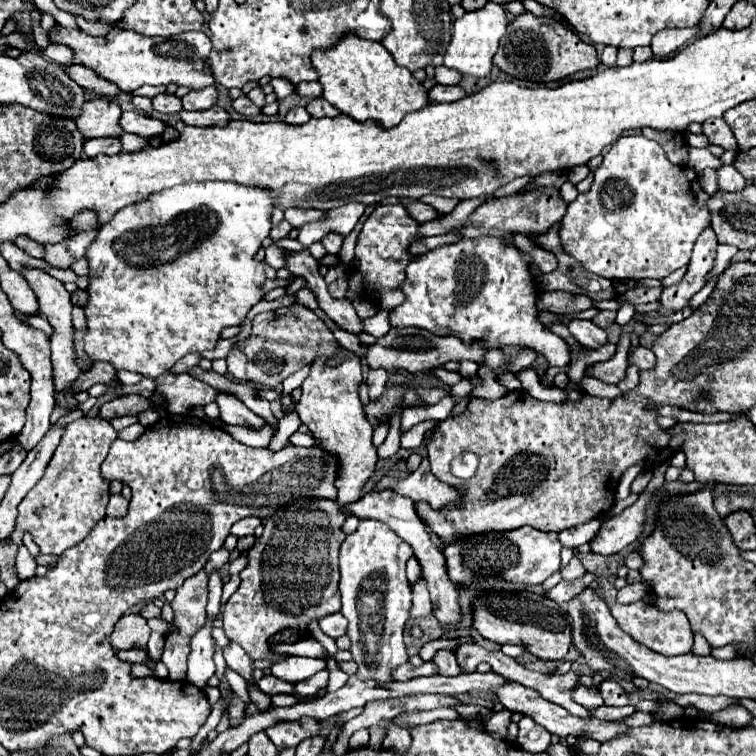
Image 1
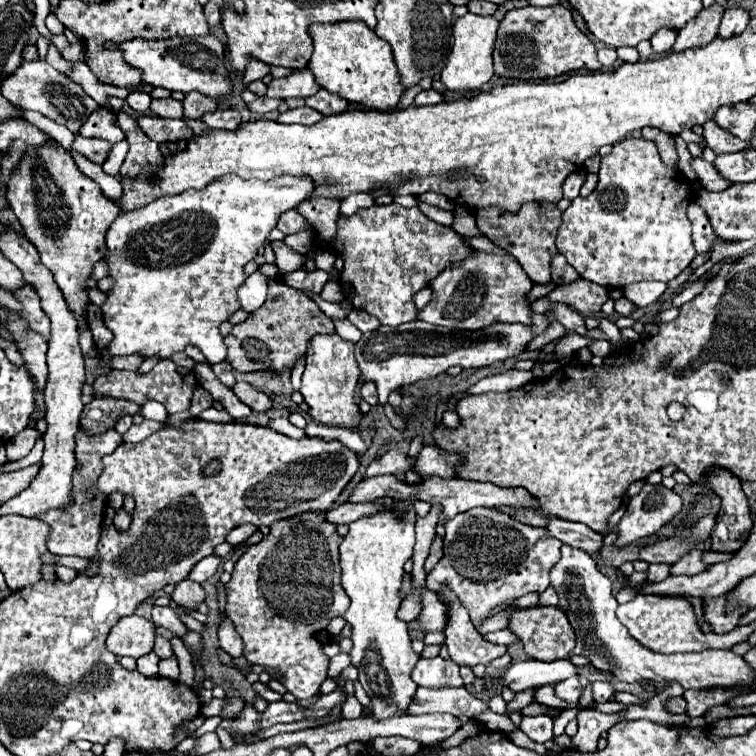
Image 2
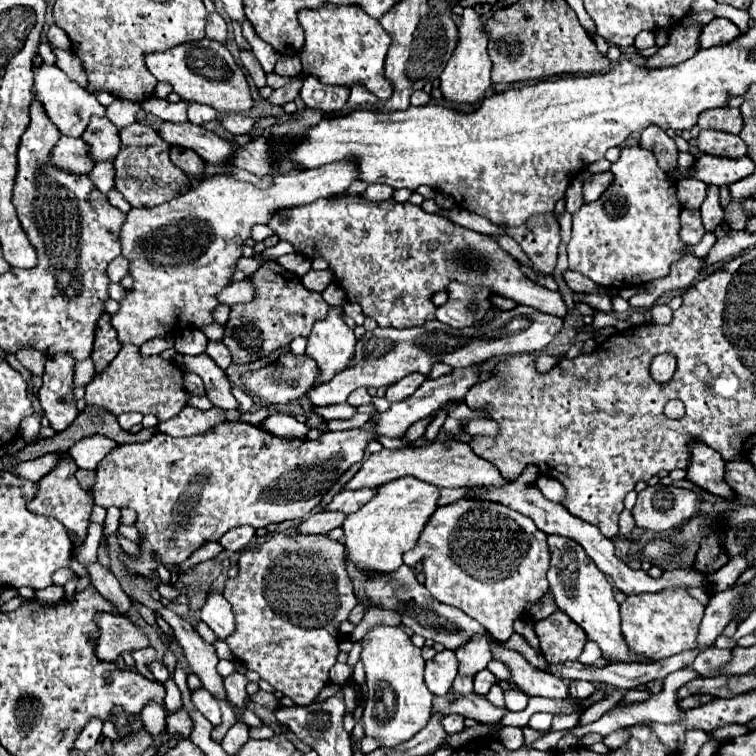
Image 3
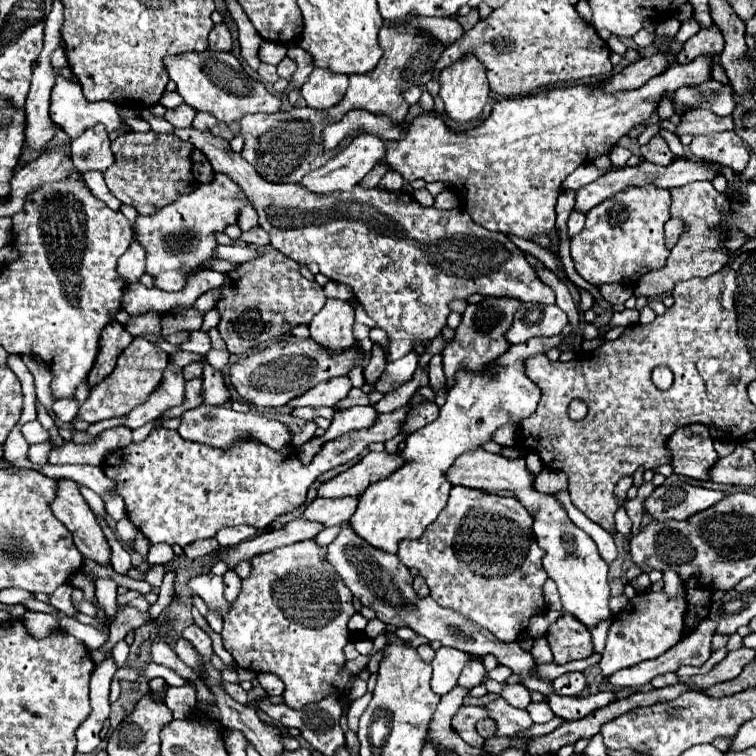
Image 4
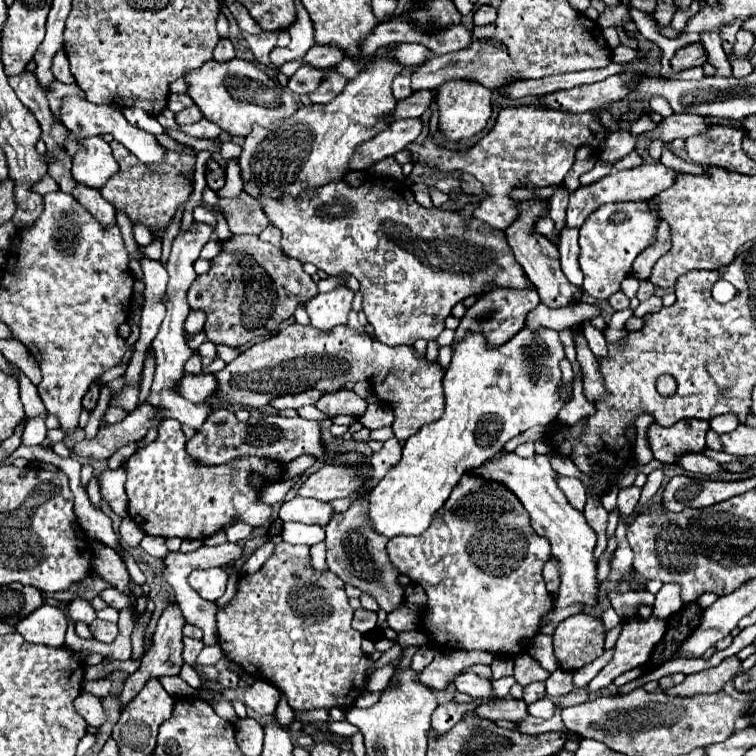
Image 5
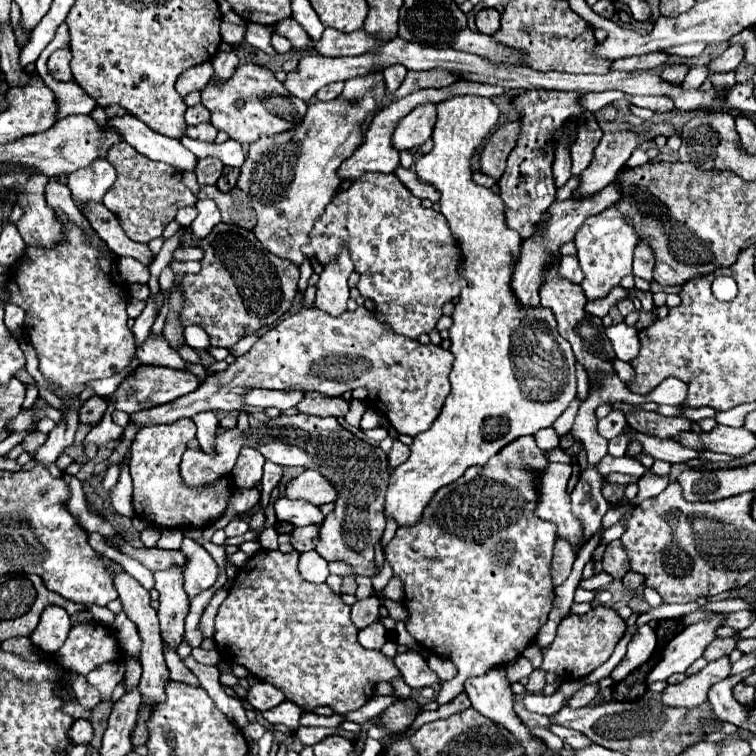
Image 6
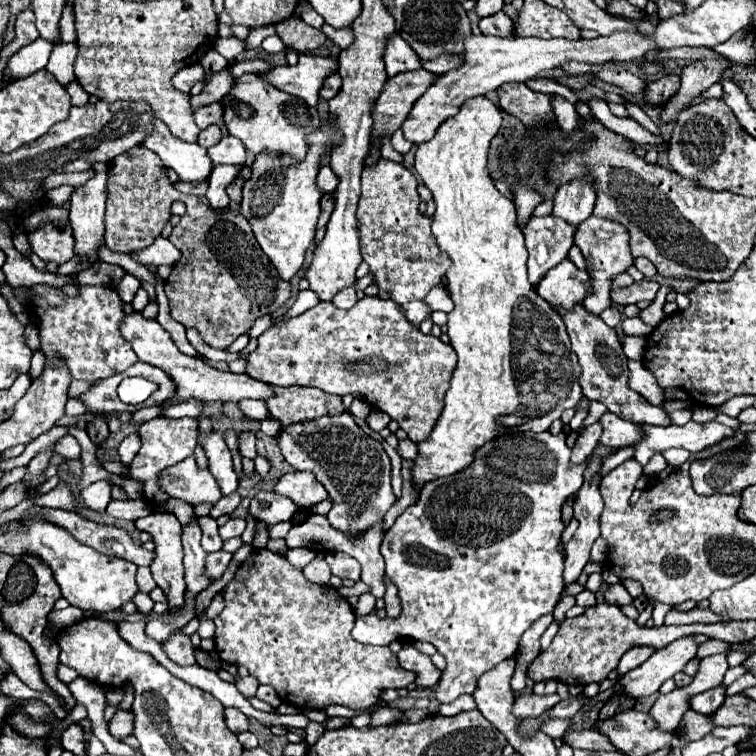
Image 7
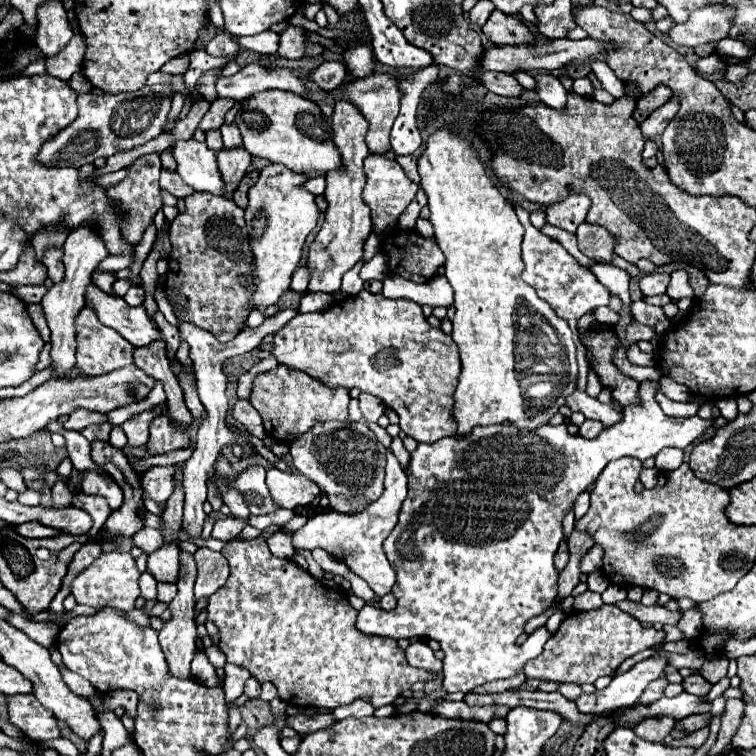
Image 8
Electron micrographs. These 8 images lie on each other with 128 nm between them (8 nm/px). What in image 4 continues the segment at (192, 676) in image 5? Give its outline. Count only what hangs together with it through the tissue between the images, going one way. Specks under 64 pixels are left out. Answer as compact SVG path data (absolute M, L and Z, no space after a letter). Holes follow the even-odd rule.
M192 684L182 688L168 688L166 706L172 710L174 718L188 718L196 712L196 690Z

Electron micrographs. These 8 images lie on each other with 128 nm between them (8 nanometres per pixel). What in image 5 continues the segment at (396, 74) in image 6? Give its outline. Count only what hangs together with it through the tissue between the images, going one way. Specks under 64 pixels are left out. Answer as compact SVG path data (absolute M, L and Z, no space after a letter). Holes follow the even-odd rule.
M408 74L396 76L396 80L394 80L394 84L392 84L392 90L394 90L394 98L396 98L396 100L404 100L404 98L412 96L410 76L408 76Z

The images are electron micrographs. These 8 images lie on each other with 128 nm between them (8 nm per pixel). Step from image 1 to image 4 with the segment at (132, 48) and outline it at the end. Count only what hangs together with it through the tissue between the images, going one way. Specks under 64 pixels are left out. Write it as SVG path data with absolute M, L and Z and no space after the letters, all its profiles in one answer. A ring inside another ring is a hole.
M186 52L180 56L166 56L164 68L168 78L176 84L176 92L194 110L210 112L222 122L238 122L246 114L256 112L278 112L280 100L272 96L264 84L252 80L230 52Z

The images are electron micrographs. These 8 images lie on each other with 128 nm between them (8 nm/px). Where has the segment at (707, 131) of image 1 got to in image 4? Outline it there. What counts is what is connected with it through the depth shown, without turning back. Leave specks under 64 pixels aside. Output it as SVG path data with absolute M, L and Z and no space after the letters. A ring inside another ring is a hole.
M736 132L696 136L690 144L690 152L698 160L722 164L732 168L734 172L742 172L750 158L748 146L740 140L740 136L736 136Z

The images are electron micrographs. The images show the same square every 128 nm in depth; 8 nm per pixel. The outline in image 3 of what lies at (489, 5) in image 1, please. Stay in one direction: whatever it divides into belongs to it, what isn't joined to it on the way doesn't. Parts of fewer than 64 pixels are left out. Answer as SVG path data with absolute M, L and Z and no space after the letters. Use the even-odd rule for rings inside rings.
M464 8L462 22L458 26L458 46L456 46L452 58L448 60L448 64L440 76L440 90L442 90L444 98L448 98L450 102L474 104L476 100L480 100L484 96L486 88L490 86L492 60L488 58L488 52L486 52L488 38L490 36L484 28L482 18L472 8Z

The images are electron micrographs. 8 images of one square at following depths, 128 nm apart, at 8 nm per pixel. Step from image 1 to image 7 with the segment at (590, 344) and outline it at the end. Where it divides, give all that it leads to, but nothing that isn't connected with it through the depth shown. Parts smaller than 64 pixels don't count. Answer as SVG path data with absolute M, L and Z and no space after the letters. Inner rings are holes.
M382 158L378 164L362 170L362 194L356 212L362 258L370 266L370 274L374 276L372 282L378 290L386 292L416 328L432 314L424 302L426 294L440 284L448 270L448 254L440 252L440 246L430 232L432 218L420 214L418 204L416 178L402 164Z

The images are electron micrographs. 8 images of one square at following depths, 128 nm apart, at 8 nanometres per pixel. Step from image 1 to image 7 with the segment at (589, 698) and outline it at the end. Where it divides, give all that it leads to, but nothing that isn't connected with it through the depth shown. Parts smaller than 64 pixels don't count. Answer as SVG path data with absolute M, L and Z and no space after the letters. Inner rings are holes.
M348 412L340 416L320 416L318 420L304 420L282 428L278 448L290 466L316 474L332 500L332 510L326 518L332 528L340 528L346 536L360 536L360 532L378 524L396 500L390 486L388 454L382 444L370 438ZM188 456L180 464L162 472L160 484L166 494L186 500L192 506L198 506L202 502L216 504L222 498L214 476L208 470L200 470L194 456Z

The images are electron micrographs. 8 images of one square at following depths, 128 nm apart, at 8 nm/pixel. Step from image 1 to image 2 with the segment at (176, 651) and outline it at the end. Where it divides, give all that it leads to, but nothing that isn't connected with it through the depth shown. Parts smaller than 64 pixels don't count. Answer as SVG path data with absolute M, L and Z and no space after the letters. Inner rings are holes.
M190 578L182 580L182 582L176 586L174 594L172 594L172 602L174 602L176 606L186 608L186 610L196 610L198 604L202 604L204 600L206 600L206 592L204 592L202 584L198 584L198 582L190 580ZM176 656L172 658L166 658L166 660L160 660L160 676L162 678L168 678L168 680L178 680L178 660Z

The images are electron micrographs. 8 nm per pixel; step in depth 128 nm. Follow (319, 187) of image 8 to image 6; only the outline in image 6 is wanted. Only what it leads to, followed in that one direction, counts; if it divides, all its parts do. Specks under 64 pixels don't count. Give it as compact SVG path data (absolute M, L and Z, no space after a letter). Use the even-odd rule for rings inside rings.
M458 80L456 84L452 86L444 86L444 88L426 88L426 90L420 90L420 92L414 92L402 100L392 100L388 106L384 106L382 110L376 112L376 116L372 118L368 130L366 130L366 136L364 136L364 144L354 152L354 156L350 156L348 160L342 162L338 174L340 178L350 178L350 180L358 180L360 174L366 174L366 172L396 172L396 168L400 166L400 154L392 148L390 144L390 136L398 124L400 118L404 118L406 114L410 114L416 106L420 104L426 104L426 102L442 102L442 100L448 100L450 96L456 96L456 94L480 94L480 96L502 96L506 94L508 90L500 88L500 86L492 86L492 84L478 84L478 82L468 82L468 80Z

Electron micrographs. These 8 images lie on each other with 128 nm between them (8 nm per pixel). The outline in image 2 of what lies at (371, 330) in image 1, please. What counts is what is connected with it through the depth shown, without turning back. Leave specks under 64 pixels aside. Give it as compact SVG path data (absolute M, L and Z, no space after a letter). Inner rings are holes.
M352 310L348 314L348 320L360 330L360 332L370 332L370 330L376 330L380 326L378 318L374 318L372 314L368 312L362 312L362 310Z

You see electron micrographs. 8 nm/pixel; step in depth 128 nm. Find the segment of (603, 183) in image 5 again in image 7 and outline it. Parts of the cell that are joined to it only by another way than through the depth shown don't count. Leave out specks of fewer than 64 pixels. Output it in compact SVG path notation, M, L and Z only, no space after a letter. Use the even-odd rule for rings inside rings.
M536 216L532 218L524 228L526 248L528 248L528 280L532 288L536 288L536 282L544 272L560 264L568 250L574 244L574 230L576 226L570 226L566 220L560 220L558 216Z

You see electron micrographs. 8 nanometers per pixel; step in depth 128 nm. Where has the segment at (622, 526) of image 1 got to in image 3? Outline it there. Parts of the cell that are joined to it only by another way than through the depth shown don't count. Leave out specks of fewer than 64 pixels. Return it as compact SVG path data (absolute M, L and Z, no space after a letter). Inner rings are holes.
M648 486L638 494L638 500L632 508L634 524L644 530L662 532L674 526L680 526L688 520L696 508L700 506L700 498L696 492L686 488L672 486Z

